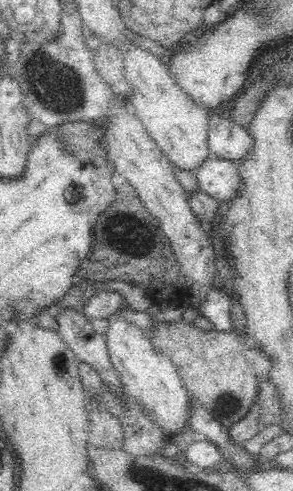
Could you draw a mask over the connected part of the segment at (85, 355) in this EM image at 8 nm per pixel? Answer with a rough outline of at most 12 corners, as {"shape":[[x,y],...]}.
{"shape":[[73,307],[45,308],[77,360],[89,363],[115,394],[124,386],[105,336]]}

